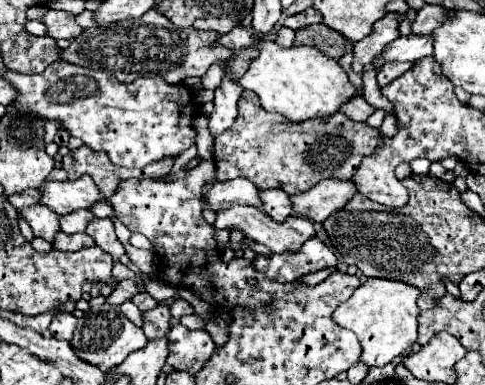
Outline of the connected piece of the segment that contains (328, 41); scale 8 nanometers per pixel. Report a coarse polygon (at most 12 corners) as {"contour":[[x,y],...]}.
{"contour":[[326,25],[296,31],[294,45],[316,47],[330,59],[352,51],[340,33]]}

